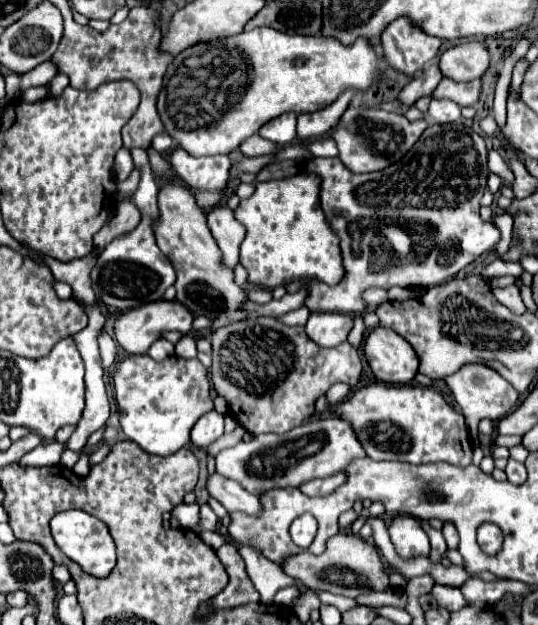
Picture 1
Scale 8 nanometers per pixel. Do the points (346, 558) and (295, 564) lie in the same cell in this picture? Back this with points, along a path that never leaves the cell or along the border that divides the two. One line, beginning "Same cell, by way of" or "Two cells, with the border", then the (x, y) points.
Same cell, by way of (318, 562)

